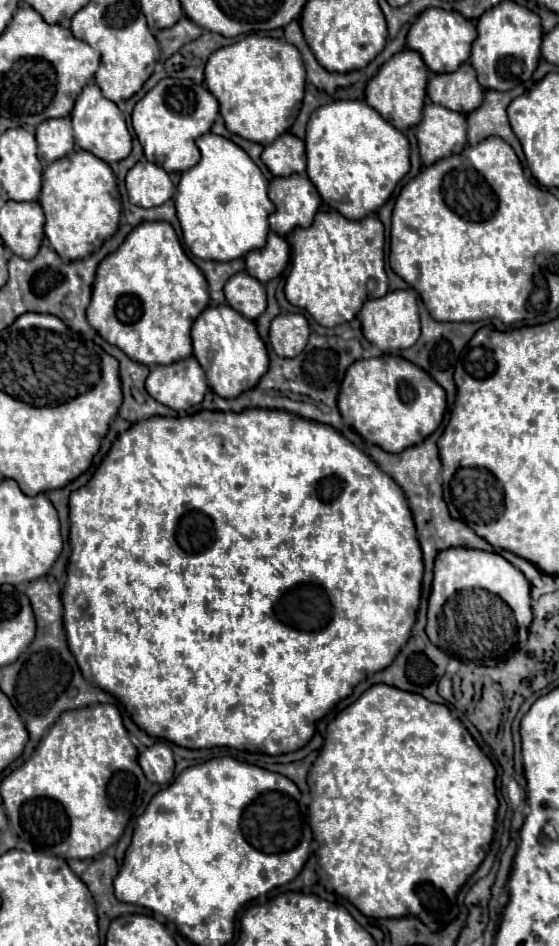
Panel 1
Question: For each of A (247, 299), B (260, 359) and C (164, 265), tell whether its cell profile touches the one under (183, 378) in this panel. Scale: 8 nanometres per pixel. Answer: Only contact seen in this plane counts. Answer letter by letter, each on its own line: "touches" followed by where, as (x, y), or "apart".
A: apart
B: touches (202, 369)
C: touches (171, 362)

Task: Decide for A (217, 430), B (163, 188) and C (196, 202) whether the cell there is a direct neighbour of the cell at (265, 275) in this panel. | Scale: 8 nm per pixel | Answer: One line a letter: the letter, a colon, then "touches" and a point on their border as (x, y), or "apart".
A: apart
B: apart
C: touches (259, 247)

